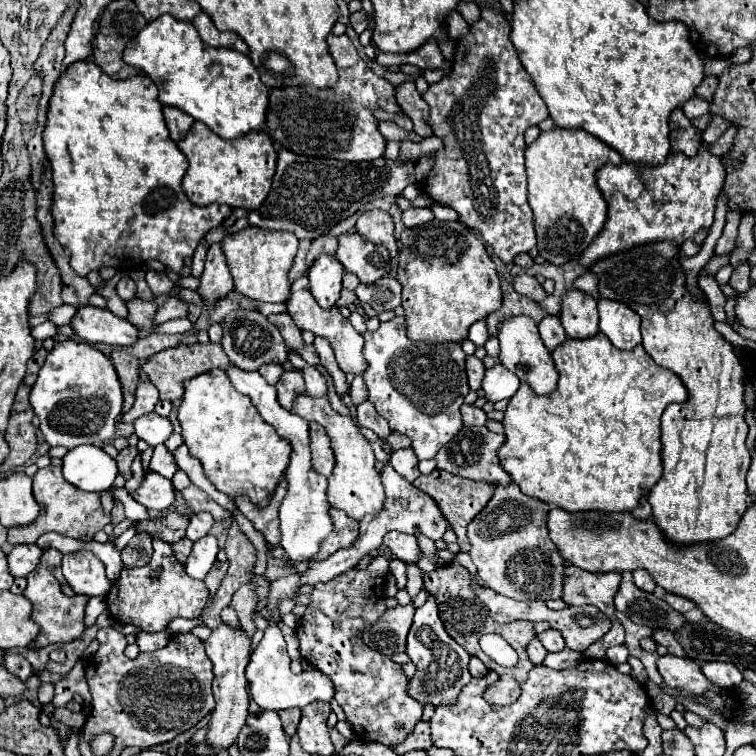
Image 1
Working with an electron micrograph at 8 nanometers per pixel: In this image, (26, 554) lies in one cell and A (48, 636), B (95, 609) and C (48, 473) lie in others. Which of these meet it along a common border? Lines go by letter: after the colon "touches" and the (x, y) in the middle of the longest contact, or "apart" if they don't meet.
A: touches (37, 565)
B: apart
C: touches (22, 543)

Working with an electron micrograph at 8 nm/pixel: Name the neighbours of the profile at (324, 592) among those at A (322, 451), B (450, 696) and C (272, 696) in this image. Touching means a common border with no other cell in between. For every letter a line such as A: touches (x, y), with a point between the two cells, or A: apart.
A: apart
B: touches (412, 697)
C: touches (328, 677)

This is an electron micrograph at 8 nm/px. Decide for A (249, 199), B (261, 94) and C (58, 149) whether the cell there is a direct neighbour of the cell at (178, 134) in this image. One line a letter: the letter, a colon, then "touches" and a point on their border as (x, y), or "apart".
A: touches (187, 133)
B: touches (181, 110)
C: touches (166, 125)

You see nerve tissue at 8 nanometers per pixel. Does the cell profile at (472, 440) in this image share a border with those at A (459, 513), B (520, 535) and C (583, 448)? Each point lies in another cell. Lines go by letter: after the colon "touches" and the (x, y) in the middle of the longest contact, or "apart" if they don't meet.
A: touches (464, 477)
B: touches (502, 484)
C: touches (500, 462)

